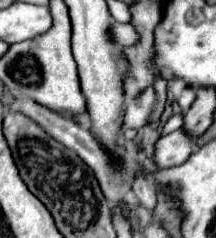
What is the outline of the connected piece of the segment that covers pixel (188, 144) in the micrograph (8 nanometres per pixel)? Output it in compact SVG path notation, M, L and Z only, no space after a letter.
M175 130L157 140L153 162L157 164L157 168L179 166L181 162L187 160L187 156L191 156L193 150L195 150L193 140L183 130Z

